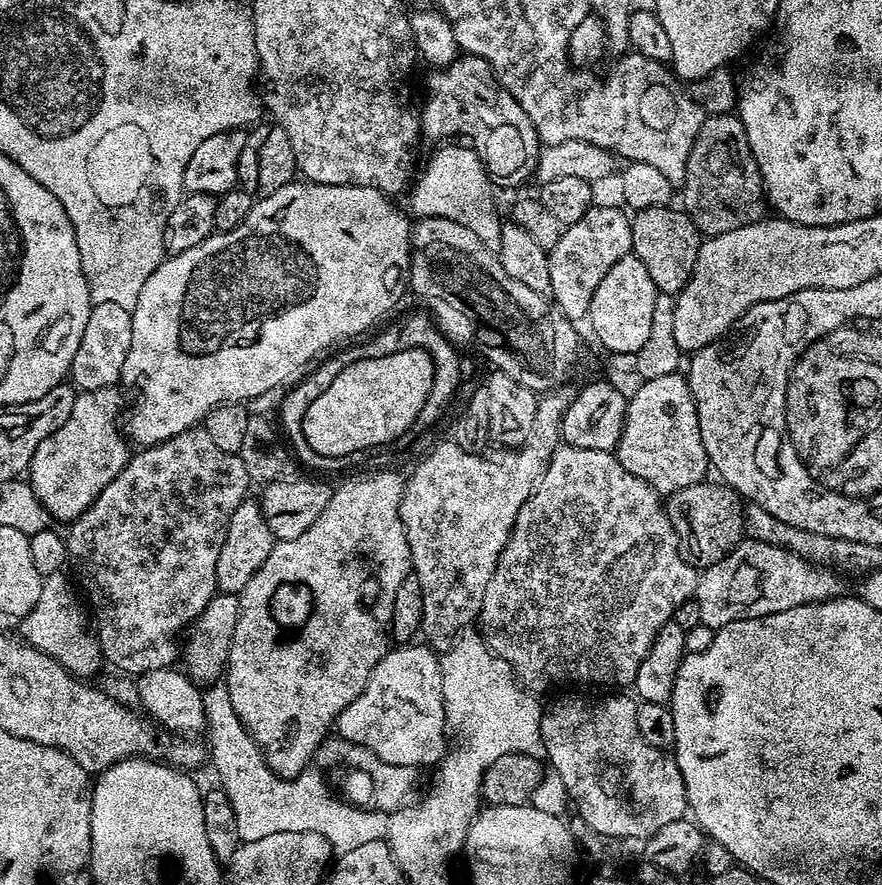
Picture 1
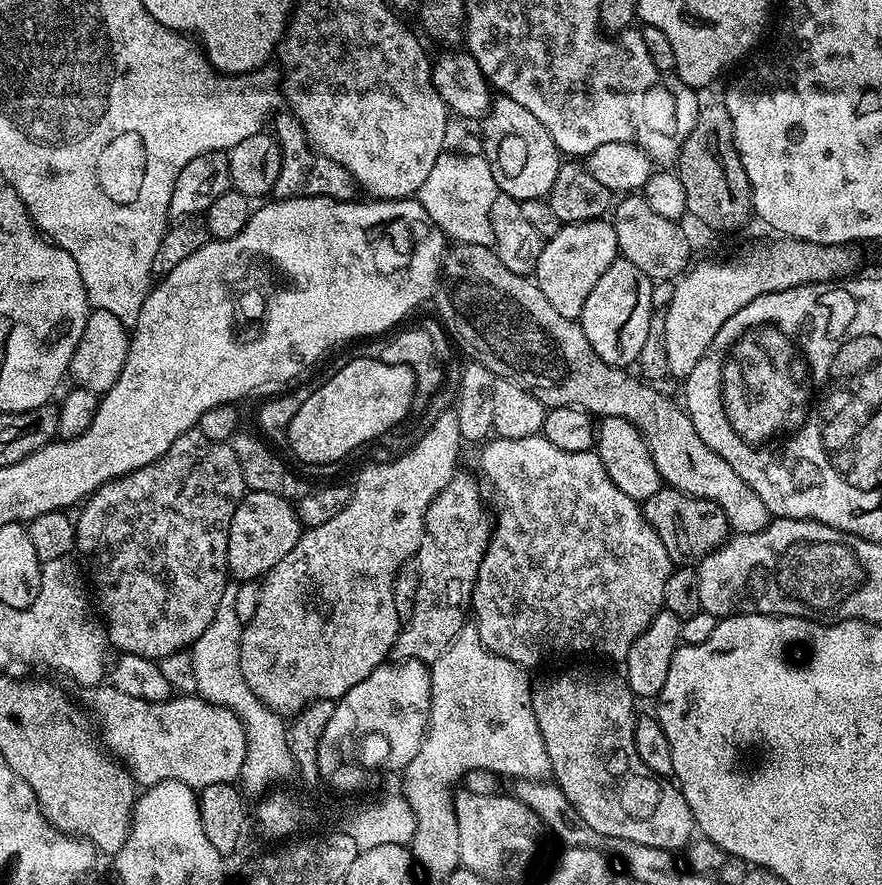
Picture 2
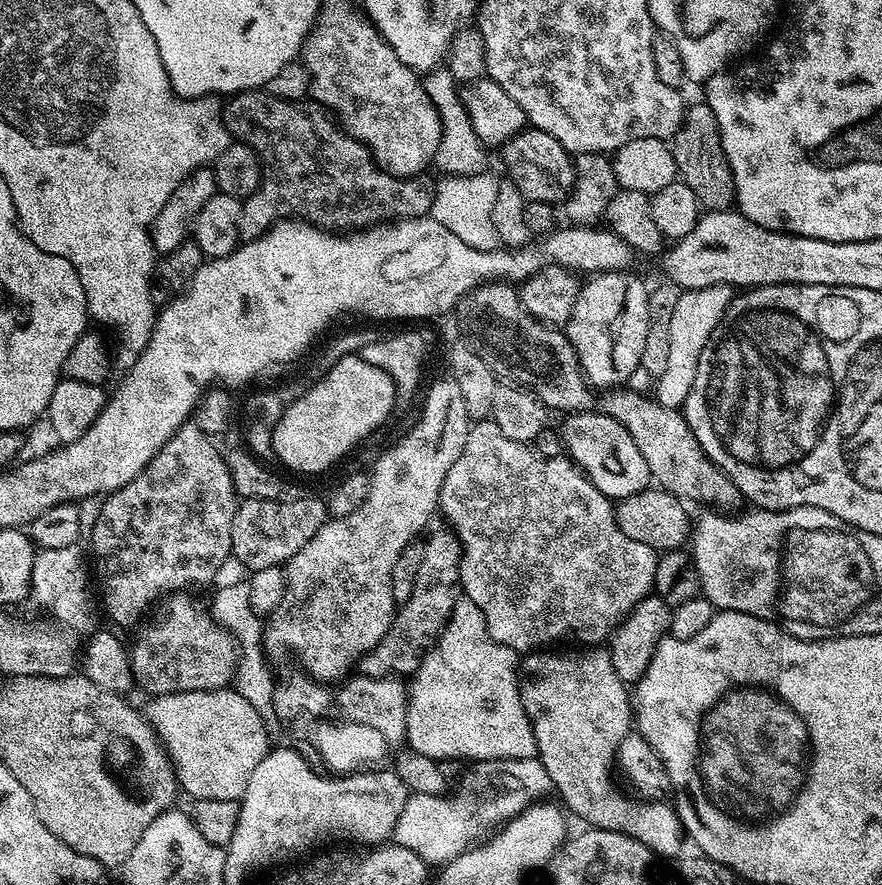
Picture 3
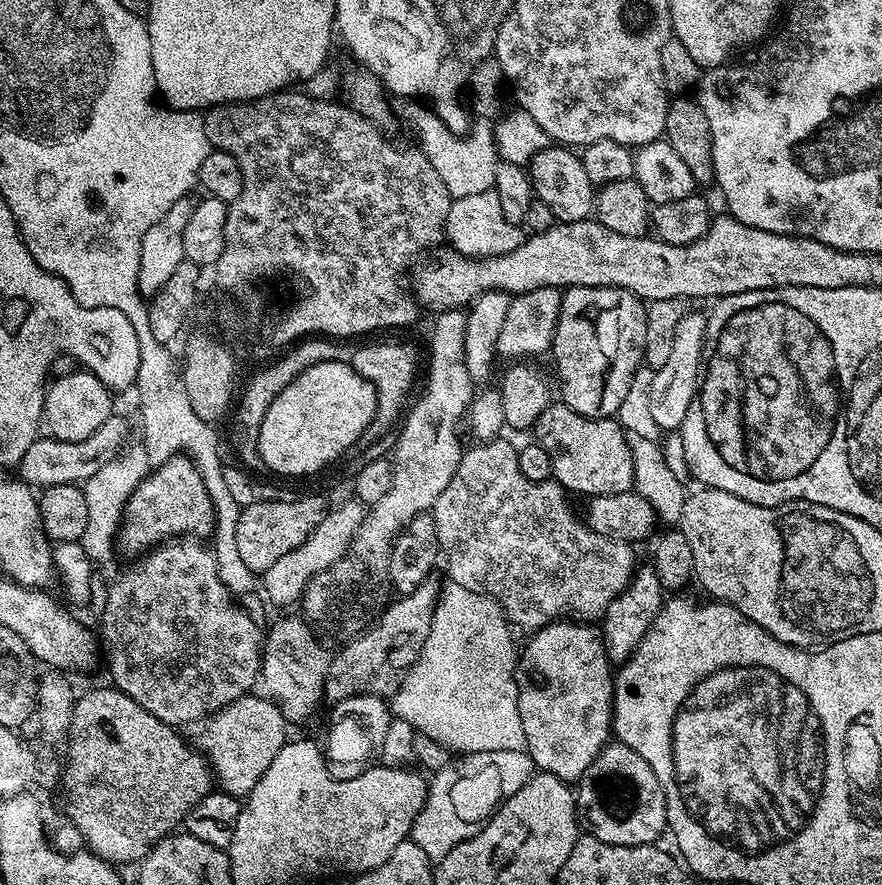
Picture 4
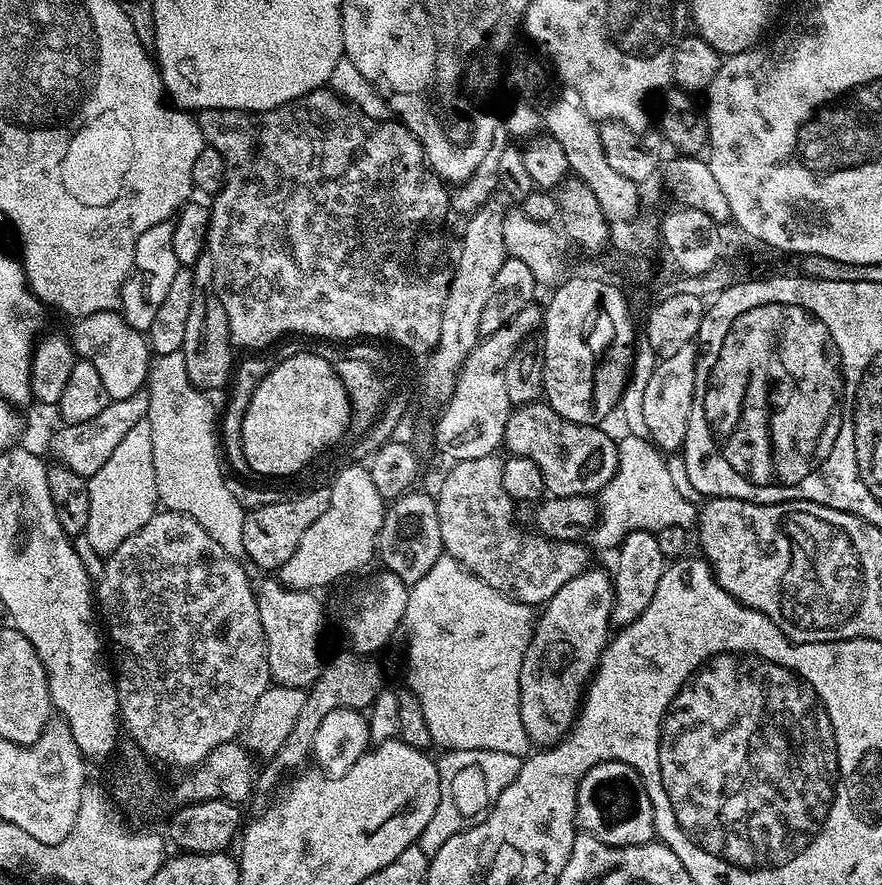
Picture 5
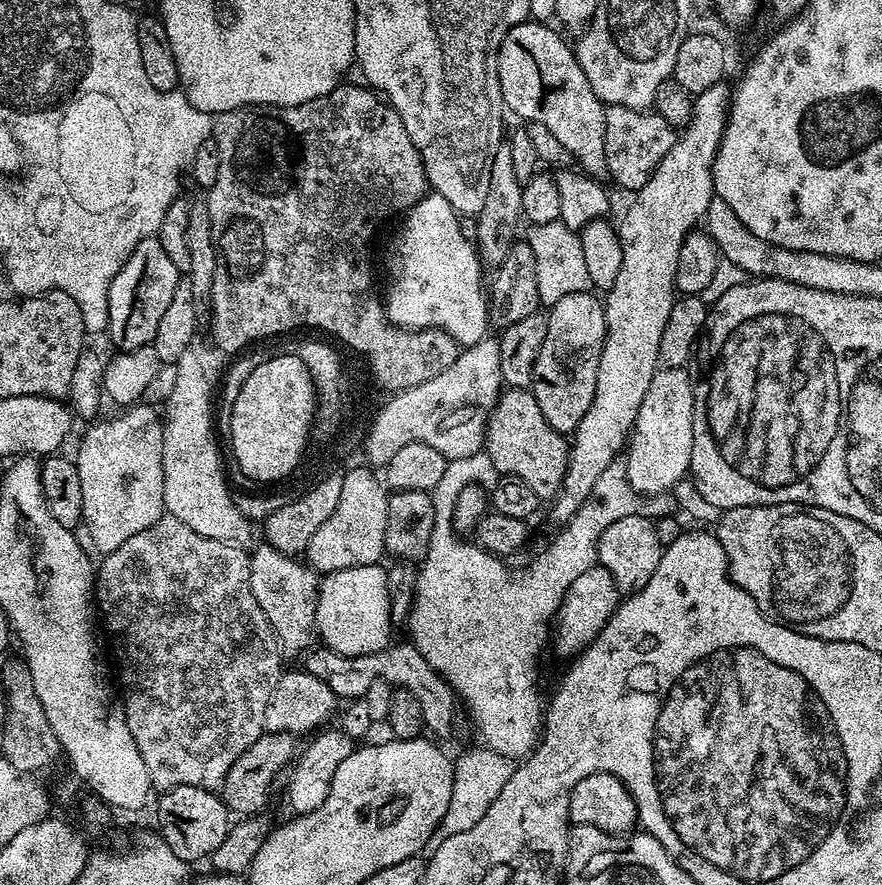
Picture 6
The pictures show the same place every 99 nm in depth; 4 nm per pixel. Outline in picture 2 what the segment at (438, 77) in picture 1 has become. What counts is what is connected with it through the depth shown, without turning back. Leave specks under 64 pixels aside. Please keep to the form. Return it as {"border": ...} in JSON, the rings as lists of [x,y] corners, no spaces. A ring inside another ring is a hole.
{"border":[[[503,94],[493,99],[483,124],[482,154],[492,166],[497,189],[519,201],[545,199],[562,163],[562,153],[554,138],[550,138],[550,130],[526,106],[518,106],[518,102]]]}

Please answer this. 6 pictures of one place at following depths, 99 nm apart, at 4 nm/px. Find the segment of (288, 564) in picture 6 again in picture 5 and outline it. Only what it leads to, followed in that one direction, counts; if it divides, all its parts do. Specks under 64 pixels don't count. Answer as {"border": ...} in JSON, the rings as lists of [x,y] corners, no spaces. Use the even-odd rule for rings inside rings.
{"border":[[[279,579],[264,580],[258,584],[256,593],[256,605],[258,606],[258,618],[262,618],[262,634],[266,638],[266,662],[268,663],[268,675],[281,688],[312,687],[312,684],[320,677],[326,663],[326,656],[320,653],[320,643],[324,640],[324,608],[315,591],[288,588],[280,583]]]}

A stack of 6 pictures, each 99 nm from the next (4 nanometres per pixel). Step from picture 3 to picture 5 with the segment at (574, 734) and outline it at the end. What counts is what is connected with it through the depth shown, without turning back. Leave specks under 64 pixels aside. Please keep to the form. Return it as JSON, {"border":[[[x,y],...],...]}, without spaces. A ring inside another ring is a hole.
{"border":[[[589,566],[582,574],[570,578],[558,594],[554,594],[539,609],[534,620],[530,646],[526,646],[526,654],[522,658],[522,666],[518,674],[518,694],[520,695],[520,713],[522,726],[528,735],[529,745],[540,750],[547,750],[553,744],[559,744],[576,723],[576,717],[582,707],[584,693],[589,680],[599,664],[604,649],[610,639],[612,624],[612,576],[602,569]]]}

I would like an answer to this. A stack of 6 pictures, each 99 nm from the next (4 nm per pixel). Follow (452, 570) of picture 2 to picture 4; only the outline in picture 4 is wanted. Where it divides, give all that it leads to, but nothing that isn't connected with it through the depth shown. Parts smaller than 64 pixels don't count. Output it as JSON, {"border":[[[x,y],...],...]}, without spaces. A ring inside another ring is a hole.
{"border":[[[429,578],[410,594],[396,598],[396,601],[380,616],[380,624],[373,626],[369,632],[352,640],[340,653],[328,661],[328,673],[324,683],[324,700],[335,706],[351,696],[370,694],[391,698],[400,689],[402,677],[412,669],[426,634],[430,634],[430,622],[434,618],[436,601],[440,599],[441,581]]]}

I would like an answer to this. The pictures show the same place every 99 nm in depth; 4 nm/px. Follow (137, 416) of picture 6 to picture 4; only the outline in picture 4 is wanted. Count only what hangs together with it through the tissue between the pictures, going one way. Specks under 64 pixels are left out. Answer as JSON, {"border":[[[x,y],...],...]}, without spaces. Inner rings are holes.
{"border":[[[140,442],[129,443],[94,478],[85,480],[82,487],[86,494],[86,534],[82,534],[79,544],[85,548],[93,565],[108,564],[112,560],[112,551],[117,551],[116,533],[120,530],[120,519],[124,517],[124,508],[128,505],[130,494],[147,478],[150,471],[146,450]]]}

